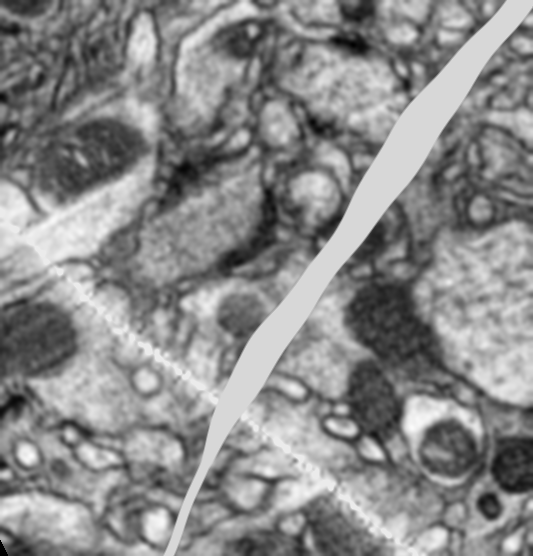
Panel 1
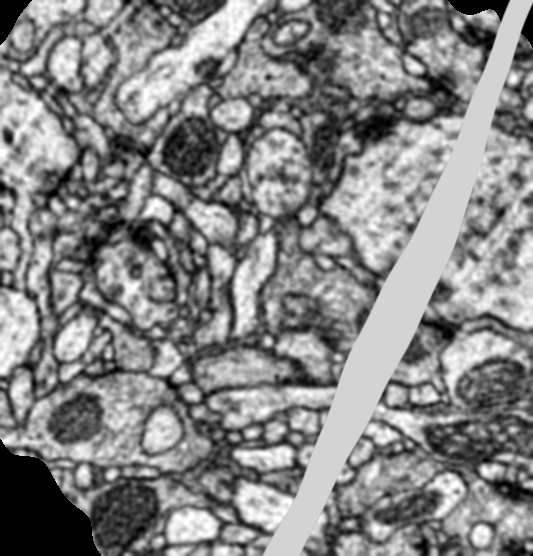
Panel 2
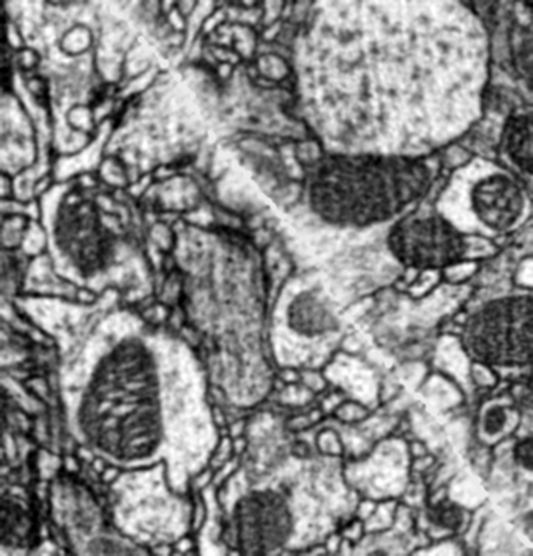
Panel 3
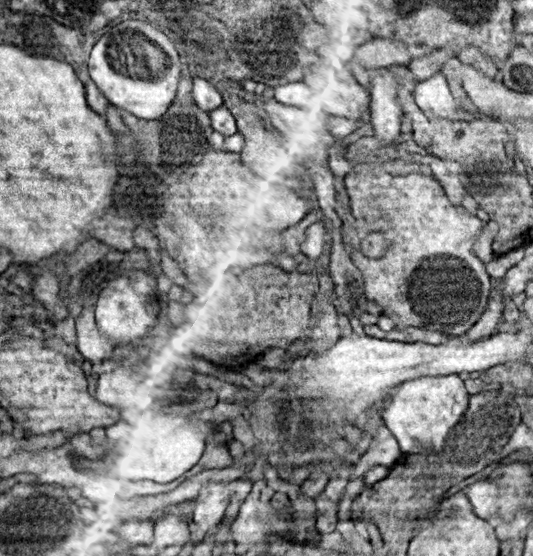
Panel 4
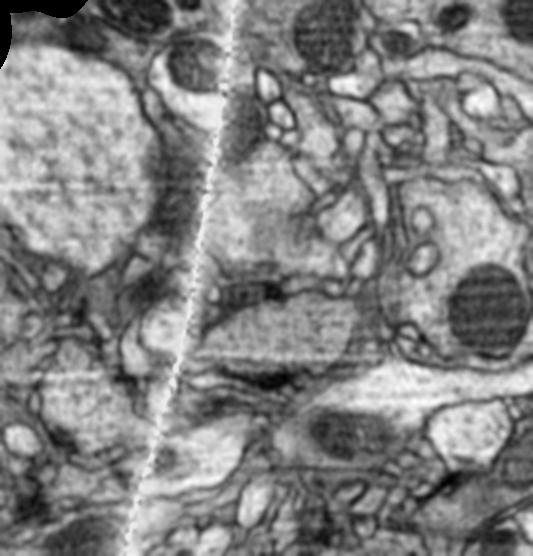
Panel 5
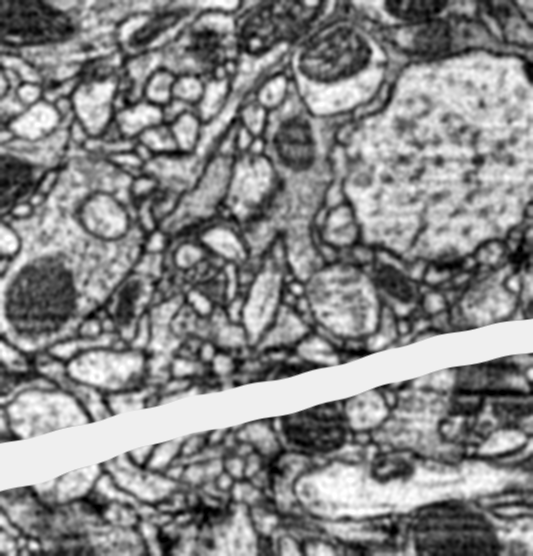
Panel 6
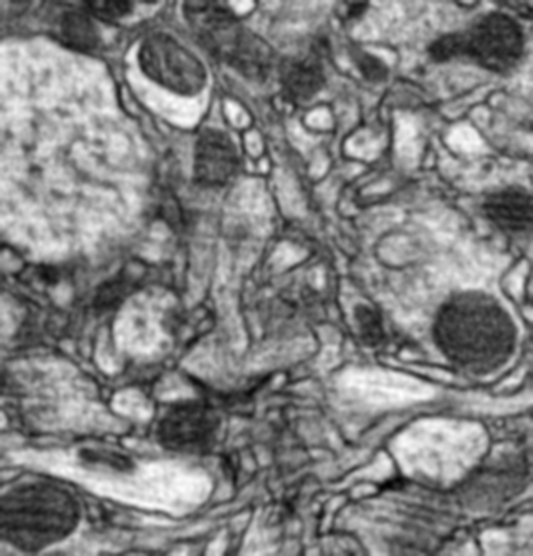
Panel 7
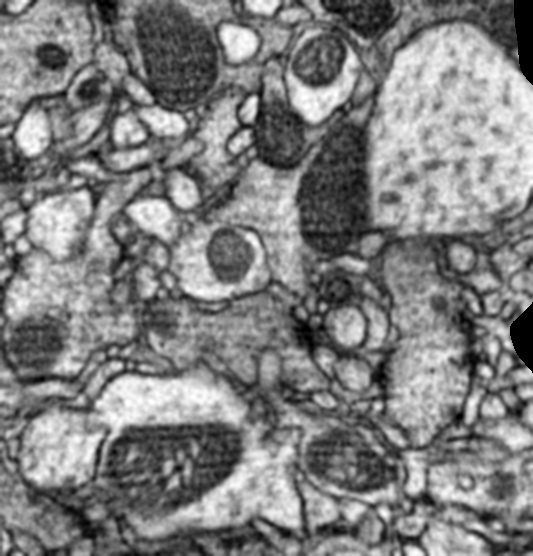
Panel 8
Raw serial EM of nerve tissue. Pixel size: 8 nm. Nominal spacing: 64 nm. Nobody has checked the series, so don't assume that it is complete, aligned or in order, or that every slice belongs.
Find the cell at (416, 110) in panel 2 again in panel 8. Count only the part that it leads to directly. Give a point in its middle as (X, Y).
(460, 259)

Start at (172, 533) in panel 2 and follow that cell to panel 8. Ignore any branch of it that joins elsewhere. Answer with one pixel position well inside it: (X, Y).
(32, 133)

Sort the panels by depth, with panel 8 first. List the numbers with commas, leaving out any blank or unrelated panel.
8, 3, 1, 5, 4, 7, 6, 2

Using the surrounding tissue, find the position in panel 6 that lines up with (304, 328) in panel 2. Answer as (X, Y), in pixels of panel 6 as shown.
(252, 198)

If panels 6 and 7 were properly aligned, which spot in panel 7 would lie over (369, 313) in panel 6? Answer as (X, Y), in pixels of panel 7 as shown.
(118, 341)

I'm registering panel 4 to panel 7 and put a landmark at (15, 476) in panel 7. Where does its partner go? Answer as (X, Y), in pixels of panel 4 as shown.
(9, 486)

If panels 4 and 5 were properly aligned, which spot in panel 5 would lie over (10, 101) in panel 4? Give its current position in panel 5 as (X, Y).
(60, 105)

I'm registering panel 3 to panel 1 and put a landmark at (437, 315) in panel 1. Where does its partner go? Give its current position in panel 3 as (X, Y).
(366, 146)

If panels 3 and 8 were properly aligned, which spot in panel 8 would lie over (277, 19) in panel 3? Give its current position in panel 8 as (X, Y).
(512, 245)

